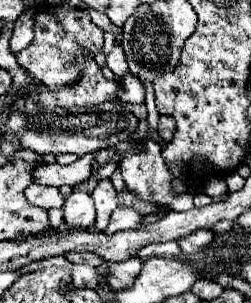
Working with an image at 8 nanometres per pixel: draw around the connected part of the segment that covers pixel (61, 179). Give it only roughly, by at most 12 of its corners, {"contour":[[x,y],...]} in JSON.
{"contour":[[97,153],[71,165],[37,165],[33,181],[75,187],[89,179]]}

